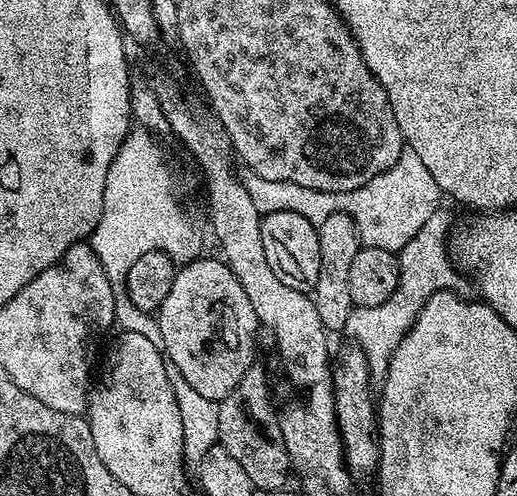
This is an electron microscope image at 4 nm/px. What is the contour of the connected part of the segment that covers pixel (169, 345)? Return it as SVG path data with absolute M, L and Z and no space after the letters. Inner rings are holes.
M199 257L191 263L183 263L174 272L172 289L168 289L168 297L158 306L158 335L161 350L165 358L170 359L180 369L180 373L204 397L221 401L240 385L240 377L255 362L254 338L260 332L260 324L252 309L252 301L240 289L240 281L232 273L232 269L221 258L206 259Z

